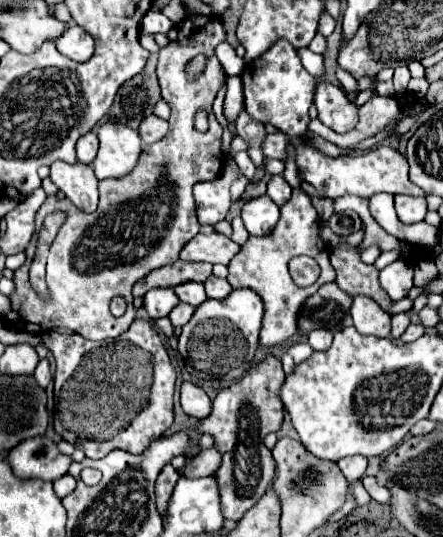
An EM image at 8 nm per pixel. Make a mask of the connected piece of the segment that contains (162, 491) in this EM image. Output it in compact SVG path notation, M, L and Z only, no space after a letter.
M165 465L165 469L161 471L161 475L159 475L159 479L157 479L157 487L155 487L155 493L157 493L157 511L159 511L161 515L167 513L169 499L171 499L171 495L173 495L175 481L177 481L175 469L173 469L171 465Z

